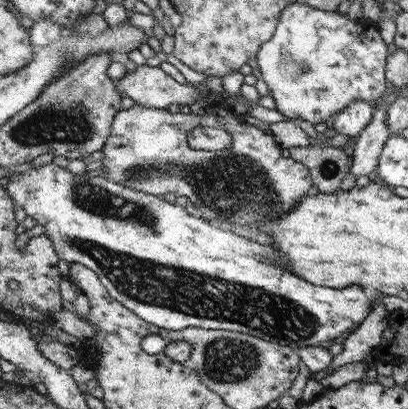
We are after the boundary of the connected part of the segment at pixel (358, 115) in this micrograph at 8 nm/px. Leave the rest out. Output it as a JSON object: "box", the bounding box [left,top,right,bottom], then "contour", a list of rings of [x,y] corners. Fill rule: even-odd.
{"box":[333,100,373,136],"contour":[[[355,100],[345,110],[339,110],[339,114],[333,116],[333,130],[343,136],[359,136],[361,130],[371,122],[373,118],[373,104],[365,100]]]}

